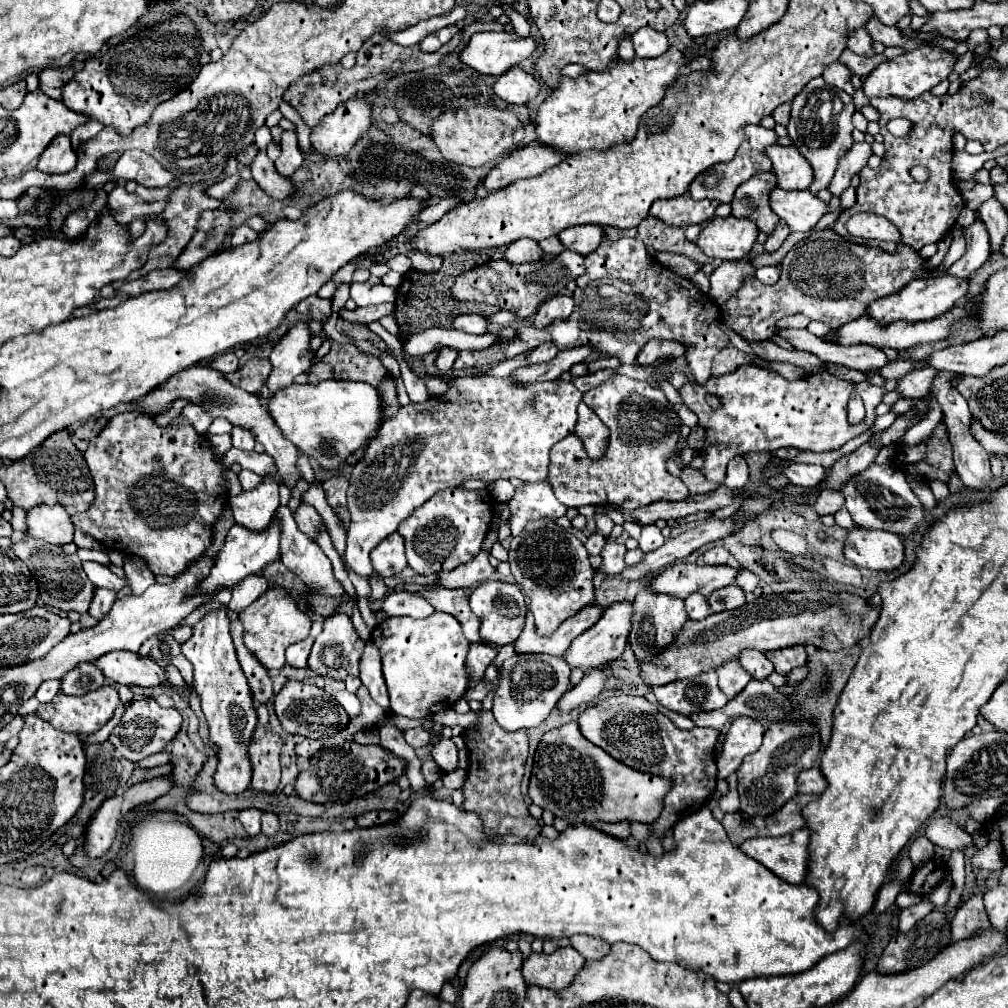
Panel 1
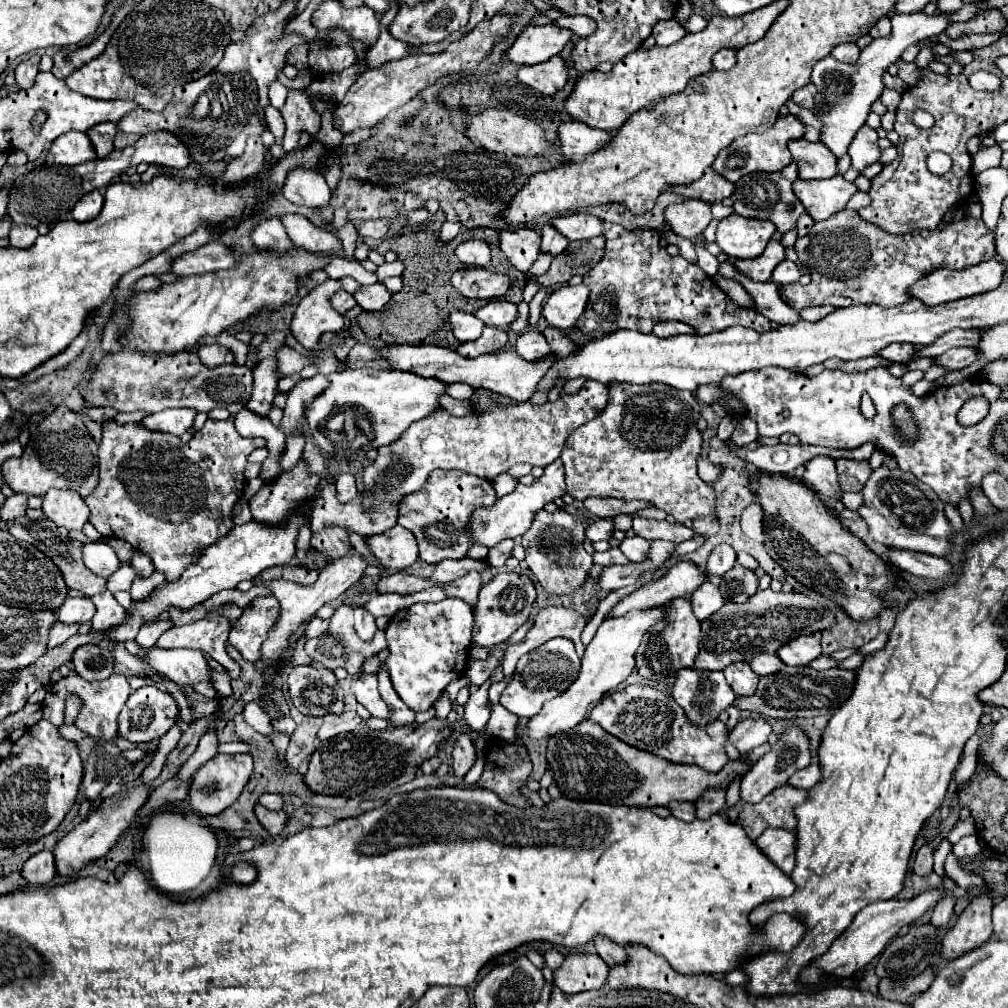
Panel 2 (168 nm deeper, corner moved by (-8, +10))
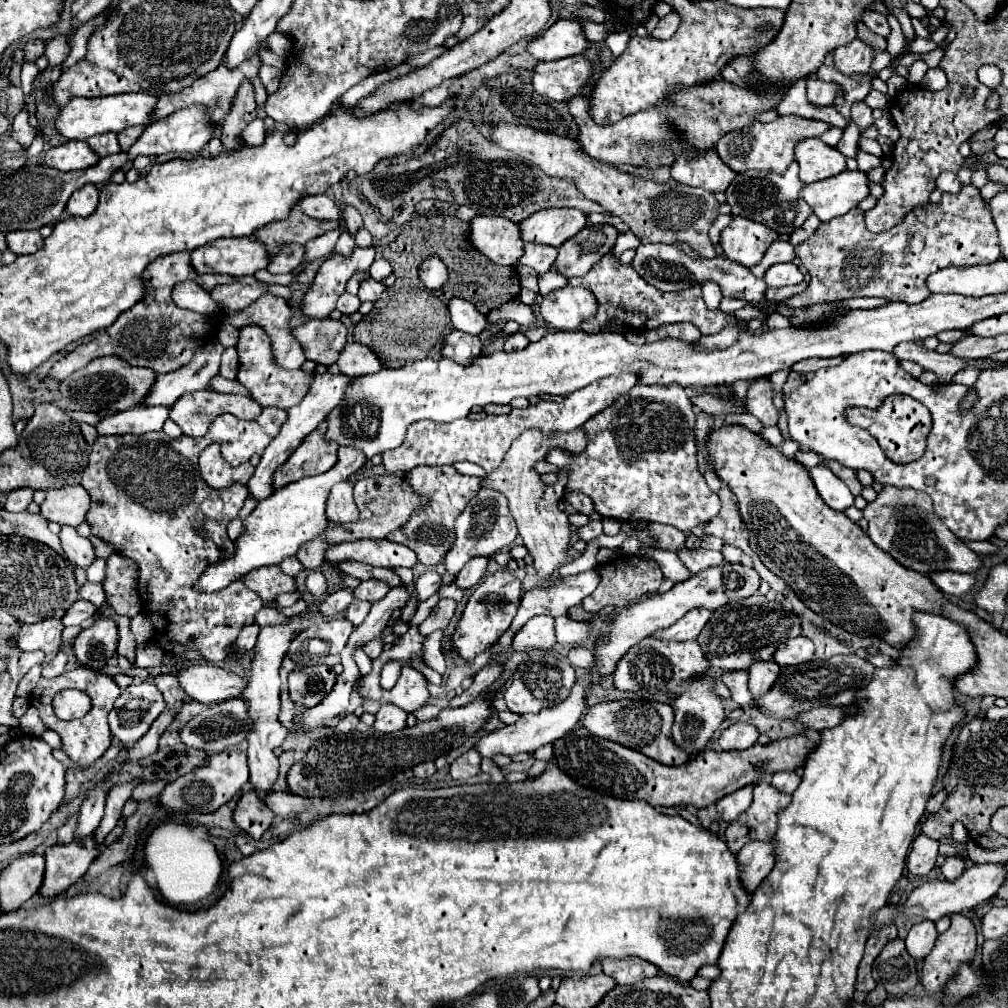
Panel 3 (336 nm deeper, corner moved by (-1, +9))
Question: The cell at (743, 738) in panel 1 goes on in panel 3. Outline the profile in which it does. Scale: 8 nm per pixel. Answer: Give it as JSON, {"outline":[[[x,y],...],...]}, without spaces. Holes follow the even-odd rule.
{"outline":[[[736,722],[736,724],[728,726],[726,730],[722,730],[718,744],[720,744],[722,750],[746,750],[746,748],[756,744],[758,734],[760,732],[758,732],[756,726]]]}

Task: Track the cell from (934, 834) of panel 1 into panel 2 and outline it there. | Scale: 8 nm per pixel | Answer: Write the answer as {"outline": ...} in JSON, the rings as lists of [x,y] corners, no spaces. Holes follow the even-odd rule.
{"outline":[[[965,835],[965,837],[961,837],[959,843],[953,845],[953,853],[957,855],[957,859],[963,859],[963,857],[975,855],[975,851],[979,851],[981,847],[983,847],[983,843],[977,835]]]}

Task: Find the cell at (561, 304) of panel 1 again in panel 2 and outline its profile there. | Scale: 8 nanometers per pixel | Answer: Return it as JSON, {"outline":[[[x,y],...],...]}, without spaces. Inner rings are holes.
{"outline":[[[567,285],[555,293],[551,293],[543,305],[543,317],[555,329],[573,329],[577,319],[581,317],[585,303],[589,299],[589,289],[581,285]]]}

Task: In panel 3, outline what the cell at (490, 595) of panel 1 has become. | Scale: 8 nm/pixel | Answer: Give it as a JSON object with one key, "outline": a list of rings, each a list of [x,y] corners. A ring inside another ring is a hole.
{"outline":[[[508,570],[494,572],[494,574],[486,576],[476,586],[476,590],[468,598],[466,608],[464,608],[464,612],[450,636],[452,646],[458,650],[462,660],[466,660],[466,662],[474,660],[476,654],[490,648],[510,628],[512,618],[516,616],[516,608],[518,608],[520,598],[522,598],[522,582]]]}

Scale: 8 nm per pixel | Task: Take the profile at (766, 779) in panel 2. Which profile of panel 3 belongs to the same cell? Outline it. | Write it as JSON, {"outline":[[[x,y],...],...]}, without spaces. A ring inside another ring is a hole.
{"outline":[[[746,786],[734,794],[728,794],[716,802],[716,812],[724,822],[736,820],[750,806],[750,792],[754,786]]]}

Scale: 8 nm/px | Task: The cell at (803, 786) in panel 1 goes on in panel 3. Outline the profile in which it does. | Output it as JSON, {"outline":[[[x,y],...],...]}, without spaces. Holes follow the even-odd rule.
{"outline":[[[776,772],[772,776],[772,786],[780,792],[786,792],[786,794],[792,794],[800,784],[800,778],[796,772]]]}

